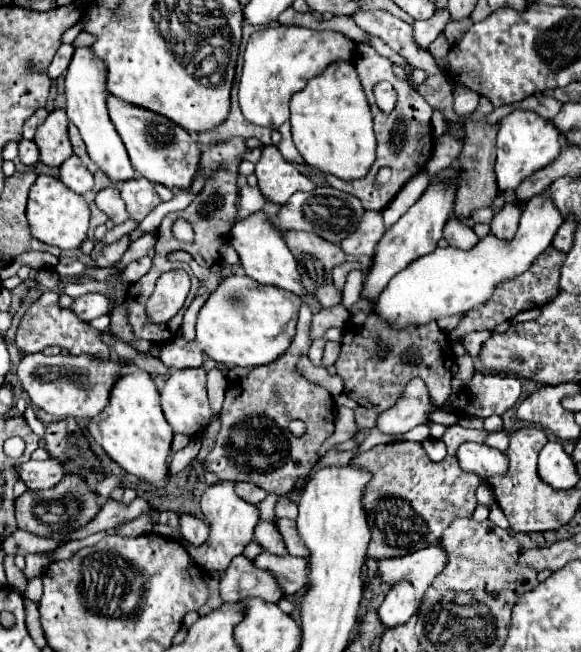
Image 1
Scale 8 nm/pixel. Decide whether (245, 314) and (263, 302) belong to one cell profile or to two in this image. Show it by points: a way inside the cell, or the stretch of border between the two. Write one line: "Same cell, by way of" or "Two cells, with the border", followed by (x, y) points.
Same cell, by way of (255, 311)

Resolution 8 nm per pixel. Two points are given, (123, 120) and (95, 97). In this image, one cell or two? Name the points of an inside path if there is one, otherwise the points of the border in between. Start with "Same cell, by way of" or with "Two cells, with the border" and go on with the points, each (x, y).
Two cells, with the border (111, 95), (107, 99), (108, 112), (113, 125), (123, 140), (130, 157), (130, 162), (137, 170), (138, 176)

